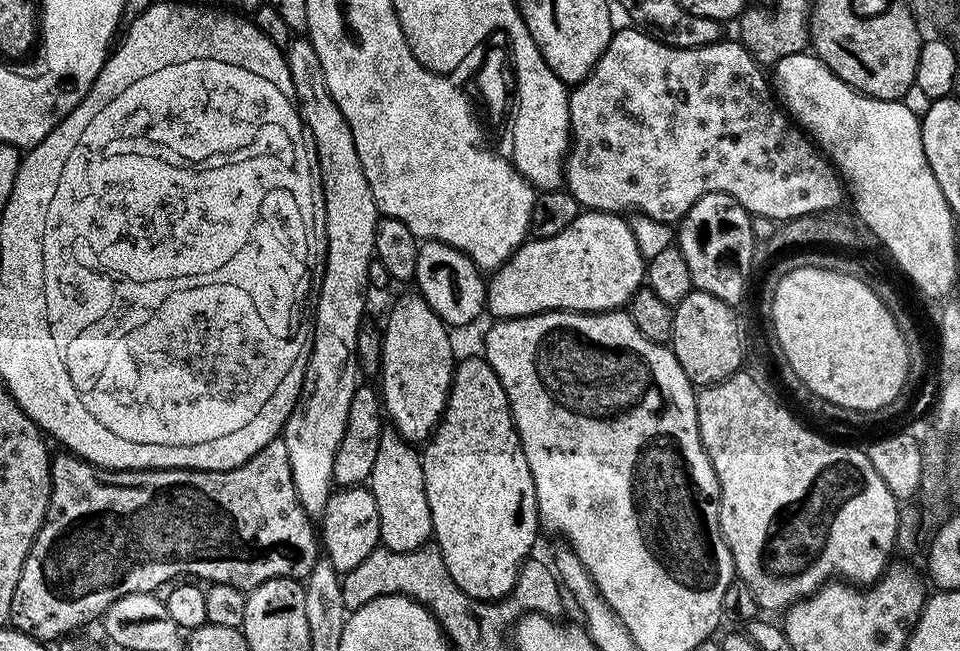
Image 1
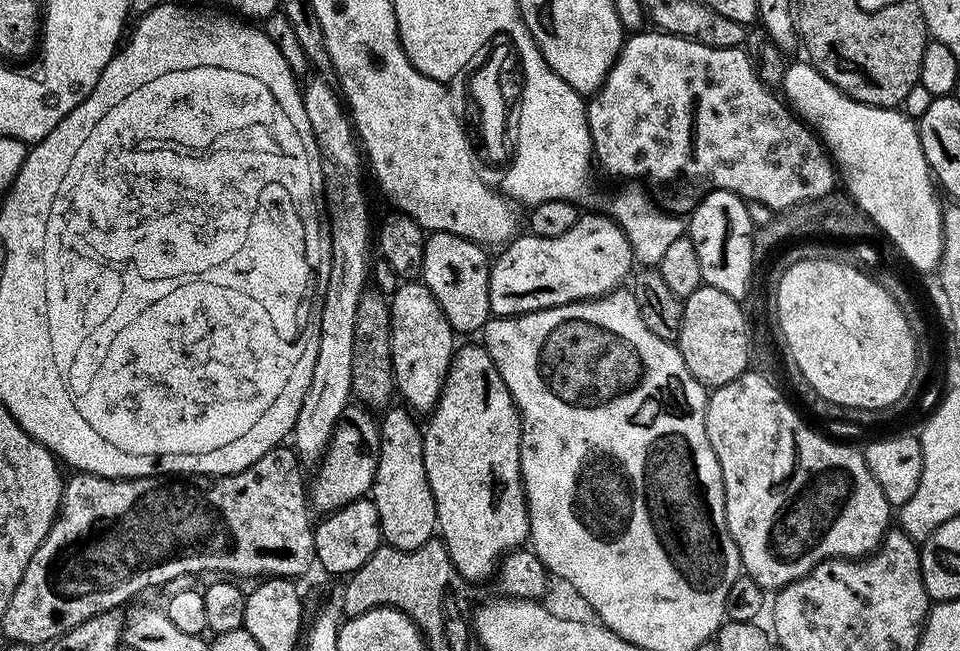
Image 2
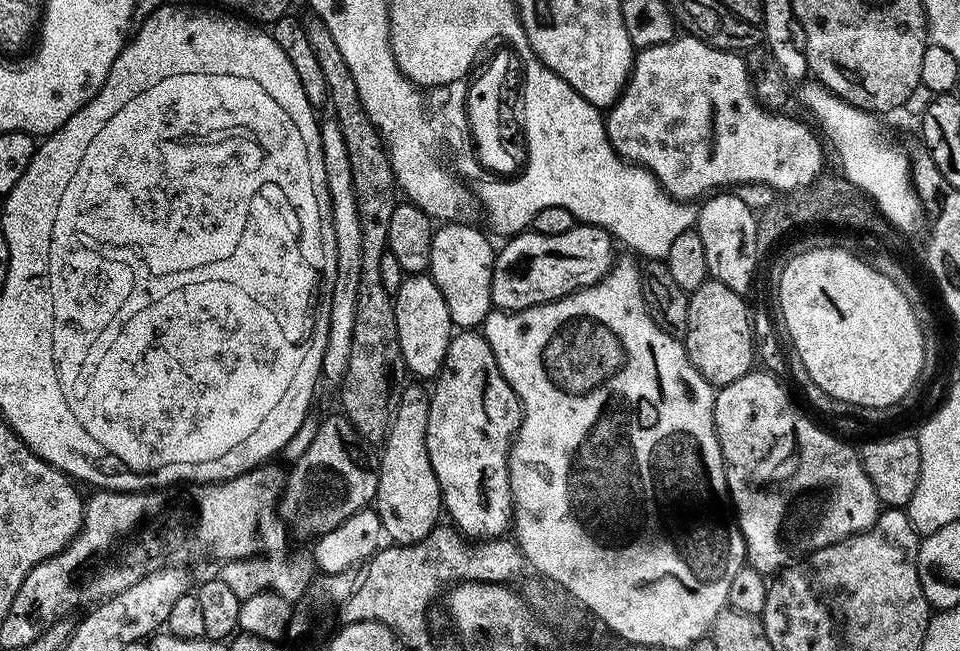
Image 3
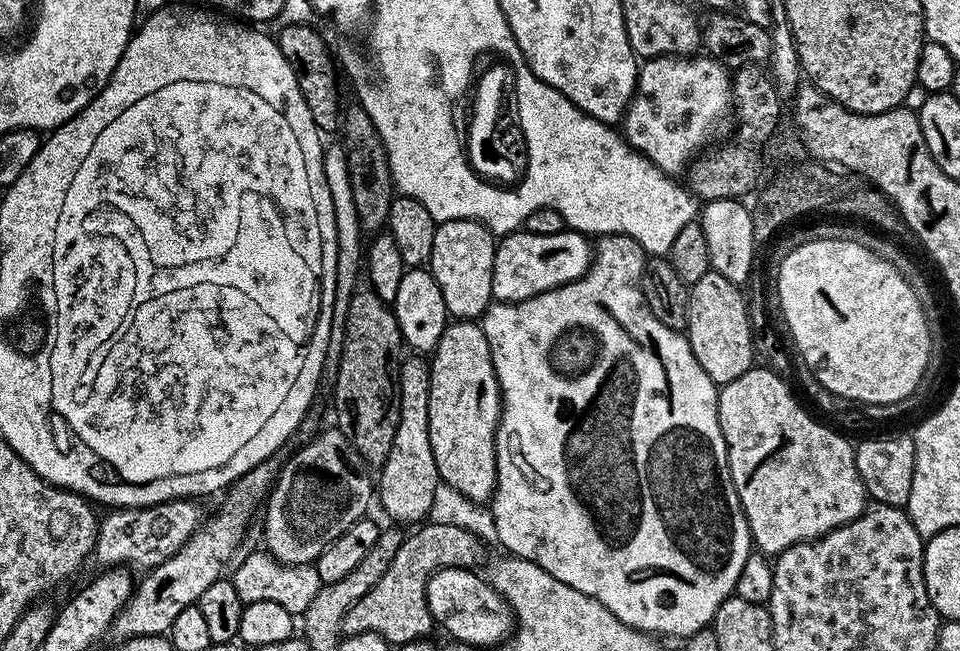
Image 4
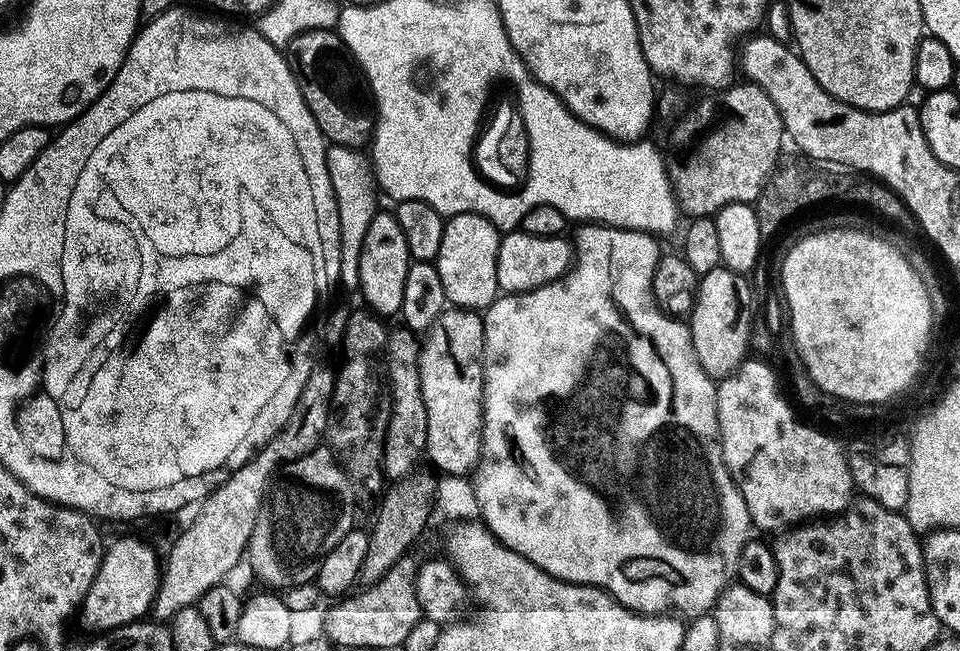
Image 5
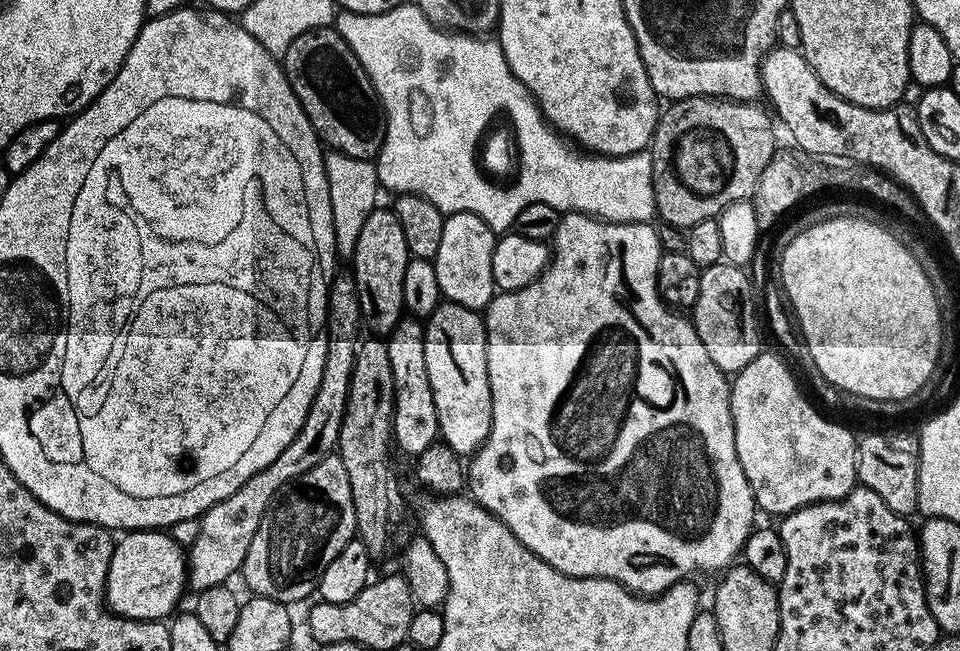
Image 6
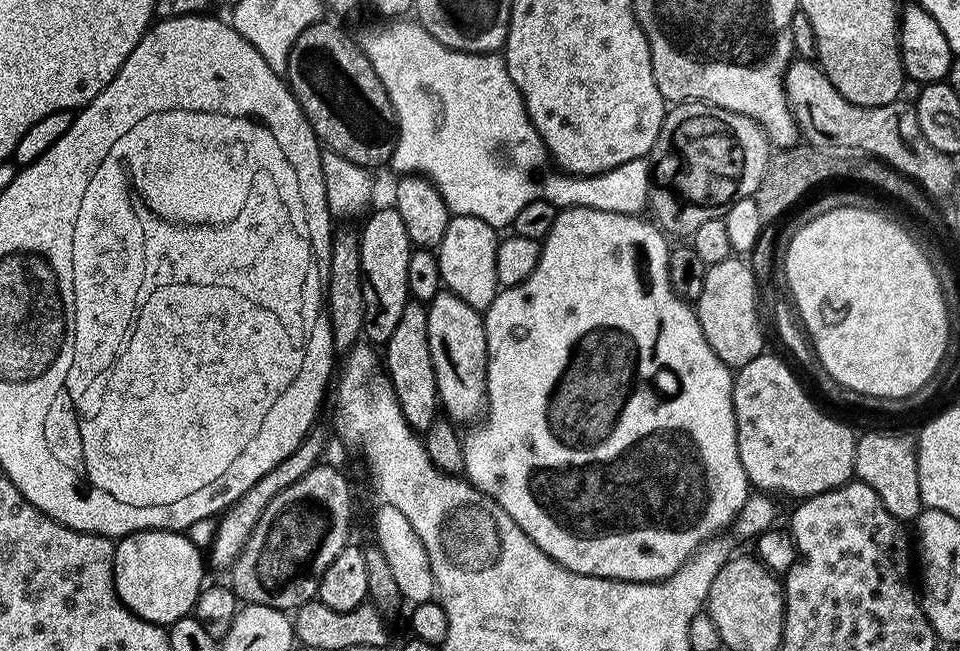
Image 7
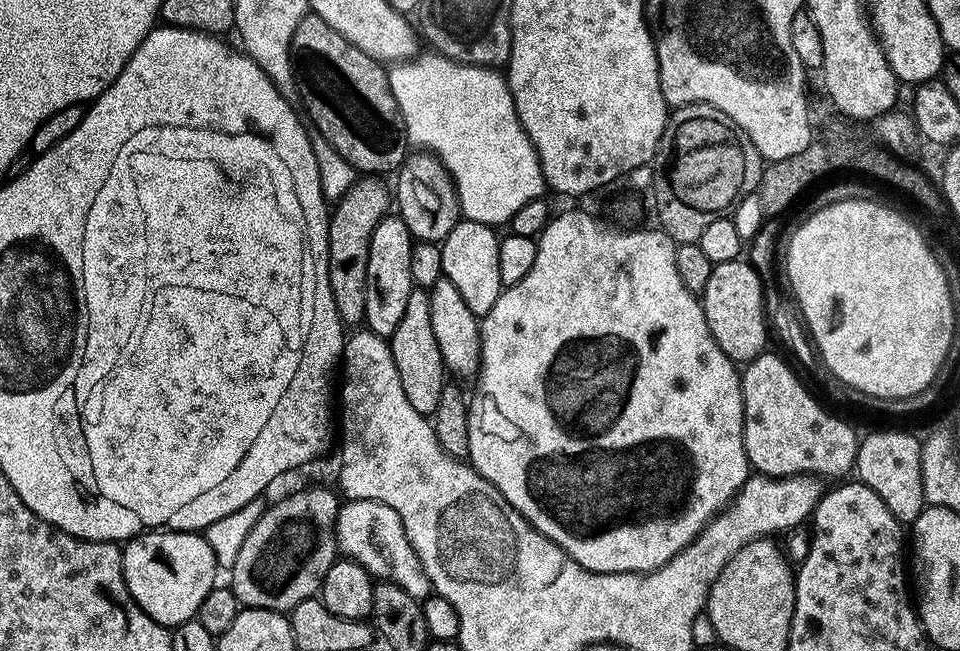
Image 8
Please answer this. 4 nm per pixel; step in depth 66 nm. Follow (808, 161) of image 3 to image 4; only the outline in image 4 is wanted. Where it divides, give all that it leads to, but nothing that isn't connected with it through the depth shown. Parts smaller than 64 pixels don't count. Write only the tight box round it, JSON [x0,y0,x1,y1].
[622,55,733,178]

